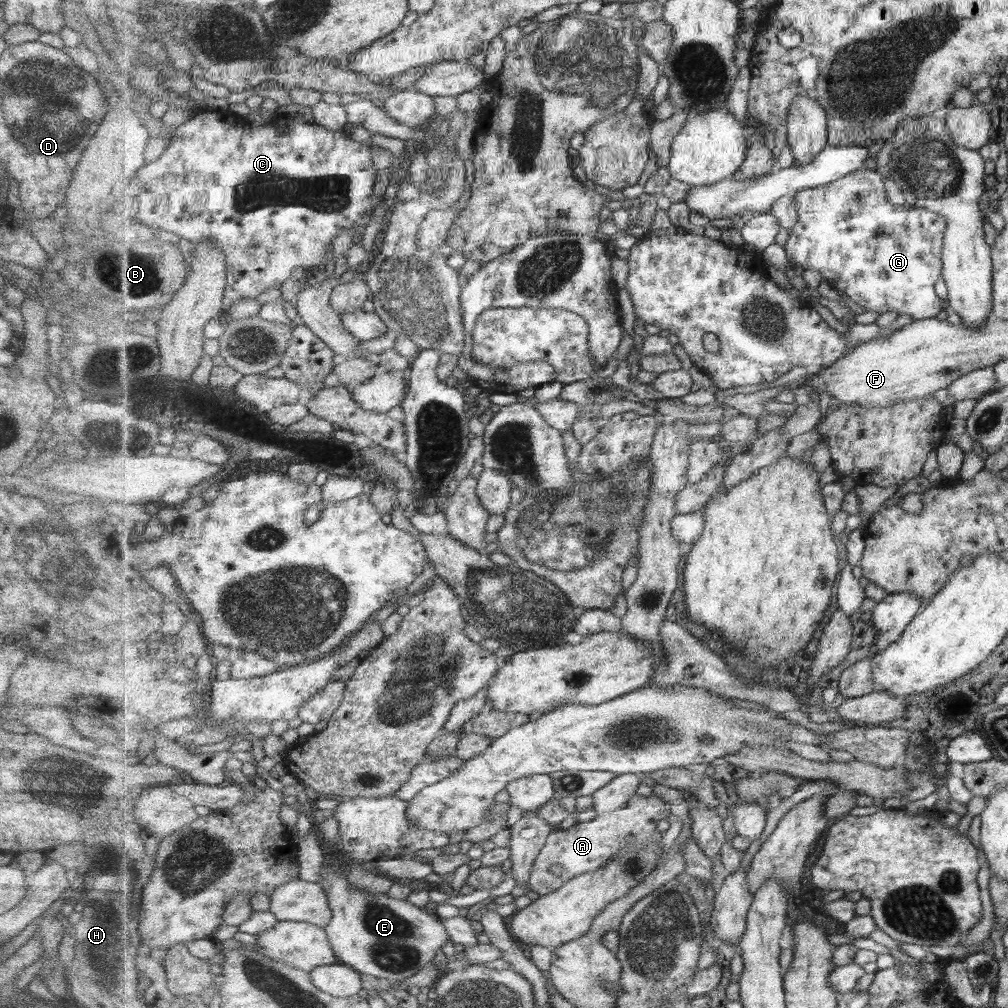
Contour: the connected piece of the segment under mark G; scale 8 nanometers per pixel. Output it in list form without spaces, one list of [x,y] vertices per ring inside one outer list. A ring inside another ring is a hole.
[[[859,169],[825,186],[798,192],[795,196],[795,202],[799,219],[797,225],[793,227],[793,231],[789,232],[789,239],[784,245],[789,258],[803,269],[817,270],[823,276],[823,280],[846,298],[848,303],[854,305],[858,310],[878,312],[879,315],[885,314],[885,312],[899,312],[901,316],[908,314],[915,321],[933,318],[944,309],[943,299],[940,300],[935,292],[935,284],[939,282],[939,278],[943,278],[944,274],[943,250],[945,231],[947,231],[946,219],[935,212],[930,212],[931,210],[927,210],[927,208],[917,208],[917,206],[906,203],[901,188],[892,179],[879,174],[876,170]]]

